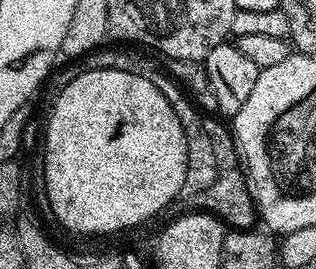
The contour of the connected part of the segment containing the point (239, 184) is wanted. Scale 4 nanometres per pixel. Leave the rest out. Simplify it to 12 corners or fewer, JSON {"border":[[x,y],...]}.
{"border":[[98,47],[82,70],[145,77],[187,139],[180,204],[233,229],[258,220],[232,132],[204,117],[167,74]]}

